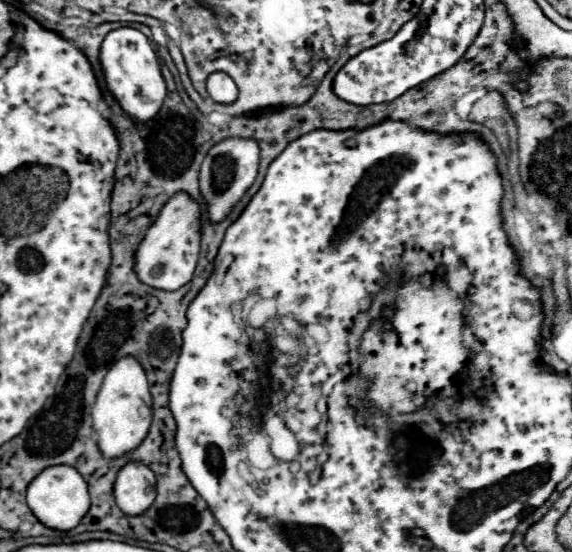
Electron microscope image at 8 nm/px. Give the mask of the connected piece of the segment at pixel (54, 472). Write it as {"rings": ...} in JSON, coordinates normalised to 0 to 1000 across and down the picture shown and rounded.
{"rings":[[[121,842],[82,846],[47,882],[47,915],[79,955],[100,958],[100,962],[124,962],[138,951],[138,944],[156,926],[152,875],[131,846],[121,846]]]}

